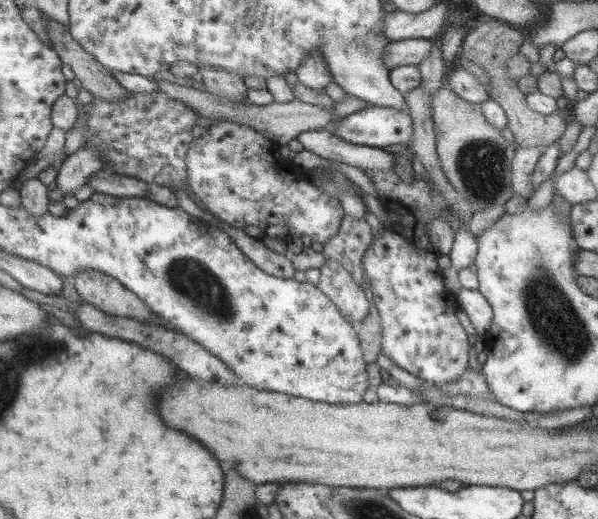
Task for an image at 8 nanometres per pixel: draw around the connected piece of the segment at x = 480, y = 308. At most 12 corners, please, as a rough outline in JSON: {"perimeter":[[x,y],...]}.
{"perimeter":[[461,288],[457,301],[476,333],[486,334],[493,313],[477,290]]}

